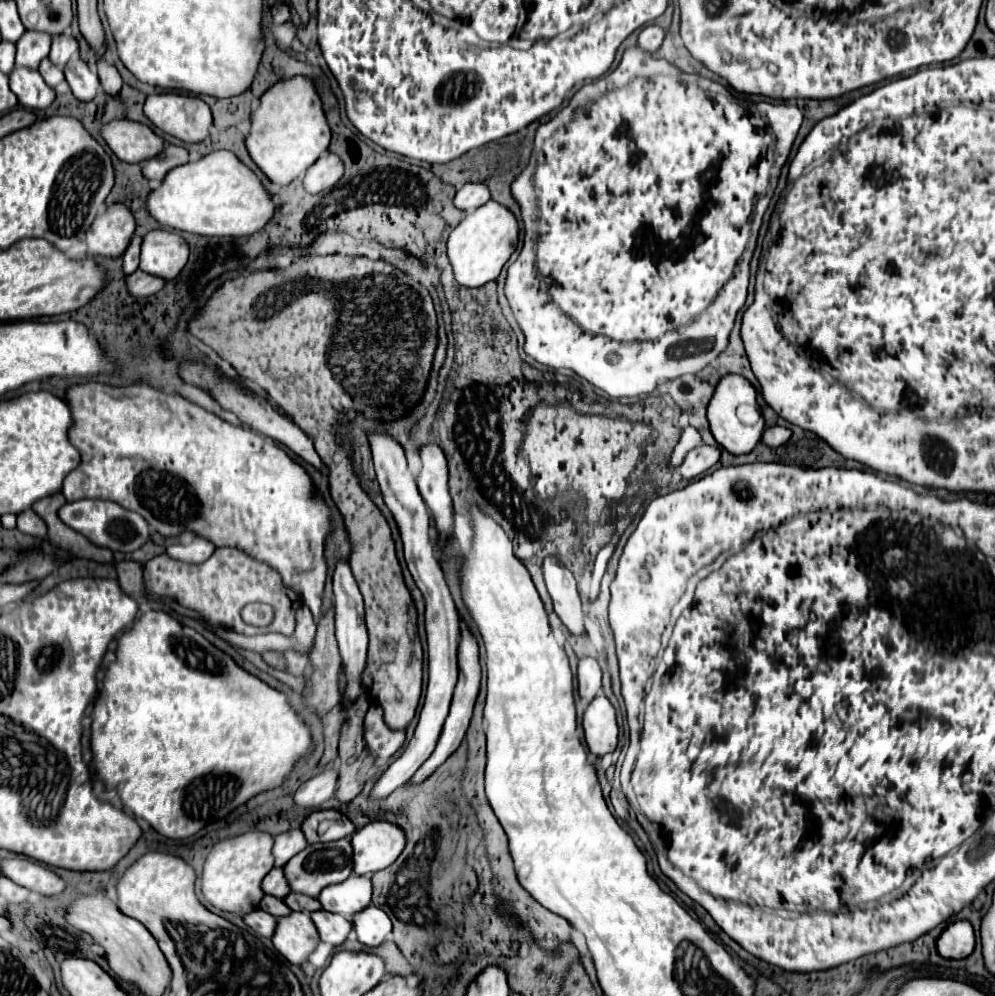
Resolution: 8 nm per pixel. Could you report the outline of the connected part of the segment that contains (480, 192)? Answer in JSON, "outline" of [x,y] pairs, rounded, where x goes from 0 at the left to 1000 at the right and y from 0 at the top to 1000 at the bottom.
{"outline":[[[467,184],[457,200],[455,200],[455,206],[465,212],[465,214],[473,214],[477,210],[481,210],[483,206],[487,206],[491,202],[491,190],[487,186],[481,186],[481,184]]]}

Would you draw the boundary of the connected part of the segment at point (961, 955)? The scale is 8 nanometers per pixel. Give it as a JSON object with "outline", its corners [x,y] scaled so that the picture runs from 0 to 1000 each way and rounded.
{"outline":[[[974,925],[956,927],[942,943],[942,955],[952,963],[970,963],[980,953],[980,937]]]}

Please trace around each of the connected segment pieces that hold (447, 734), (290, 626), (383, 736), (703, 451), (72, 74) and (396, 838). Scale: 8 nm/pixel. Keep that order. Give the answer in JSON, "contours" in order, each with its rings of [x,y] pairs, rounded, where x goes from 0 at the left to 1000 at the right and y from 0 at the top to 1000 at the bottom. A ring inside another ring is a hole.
{"contours":[[[[463,626],[463,644],[461,644],[461,684],[459,684],[459,690],[457,690],[457,696],[455,696],[455,704],[453,704],[453,712],[451,712],[451,718],[447,722],[447,728],[445,728],[445,734],[441,738],[441,744],[439,744],[439,750],[435,754],[435,758],[421,770],[421,774],[417,774],[417,778],[407,786],[409,790],[419,790],[423,788],[441,768],[445,768],[445,764],[449,764],[457,754],[459,750],[463,748],[465,744],[465,738],[471,730],[471,724],[473,724],[473,718],[475,718],[475,708],[477,708],[477,700],[481,696],[481,684],[483,684],[483,670],[481,670],[481,650],[479,650],[479,644],[477,640],[469,634],[469,630]]],[[[234,549],[216,551],[216,555],[206,565],[200,565],[200,567],[188,567],[164,555],[148,563],[144,571],[144,581],[146,581],[146,589],[152,601],[172,599],[180,607],[200,613],[214,628],[222,628],[226,632],[234,632],[244,638],[260,638],[260,636],[278,634],[290,640],[296,634],[296,611],[301,607],[301,599],[284,589],[282,579],[270,567],[248,559],[240,551],[234,551]],[[256,603],[270,605],[274,609],[276,619],[272,628],[254,630],[254,628],[244,626],[240,613],[248,605],[256,605]]],[[[373,706],[369,718],[367,718],[367,746],[369,752],[375,756],[377,764],[391,762],[397,758],[397,754],[405,748],[407,734],[393,734],[385,726],[385,714],[383,708]]],[[[705,447],[698,449],[696,453],[690,455],[688,463],[682,469],[682,475],[688,483],[698,481],[703,477],[707,477],[711,471],[715,471],[721,463],[723,463],[723,451],[721,449],[713,449],[713,447]]],[[[73,55],[71,61],[65,67],[67,83],[73,91],[73,95],[79,101],[91,101],[97,95],[99,89],[99,77],[89,71],[89,67],[79,59],[79,55]]],[[[387,824],[369,826],[357,834],[355,842],[355,874],[359,879],[377,877],[391,870],[407,850],[407,838],[399,828]]]]}

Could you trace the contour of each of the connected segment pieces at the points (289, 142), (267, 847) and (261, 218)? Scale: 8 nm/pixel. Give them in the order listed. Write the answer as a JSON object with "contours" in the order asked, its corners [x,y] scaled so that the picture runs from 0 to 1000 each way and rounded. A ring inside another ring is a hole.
{"contours":[[[[294,77],[288,81],[276,83],[272,89],[268,89],[262,95],[262,103],[252,115],[252,134],[248,136],[246,146],[248,146],[250,158],[254,160],[254,164],[264,172],[264,176],[272,184],[290,186],[294,180],[298,178],[303,180],[309,168],[313,168],[323,158],[323,154],[329,152],[331,140],[333,140],[333,132],[331,132],[331,126],[325,115],[325,107],[323,107],[321,95],[317,93],[315,83],[309,77]]],[[[250,834],[232,842],[218,844],[210,854],[204,870],[202,895],[204,901],[218,913],[246,919],[254,915],[254,899],[256,899],[256,913],[264,901],[262,885],[274,872],[274,840],[262,834]]],[[[214,152],[200,162],[172,170],[164,184],[148,198],[148,214],[164,228],[198,236],[240,238],[266,228],[276,208],[260,178],[250,172],[232,152]]]]}

